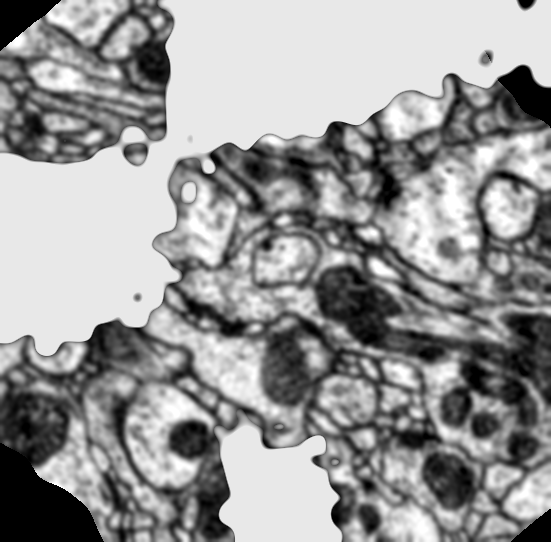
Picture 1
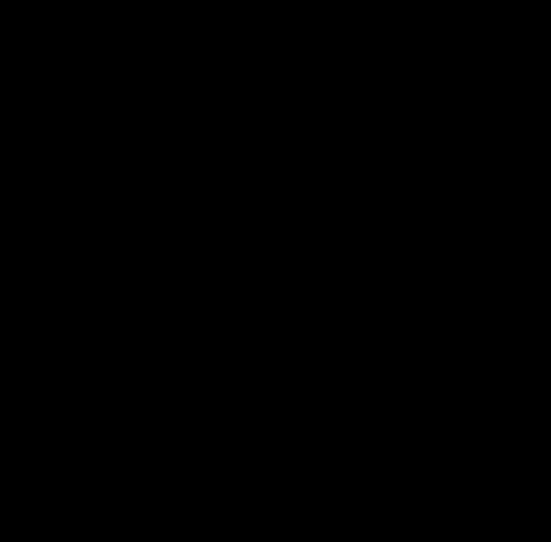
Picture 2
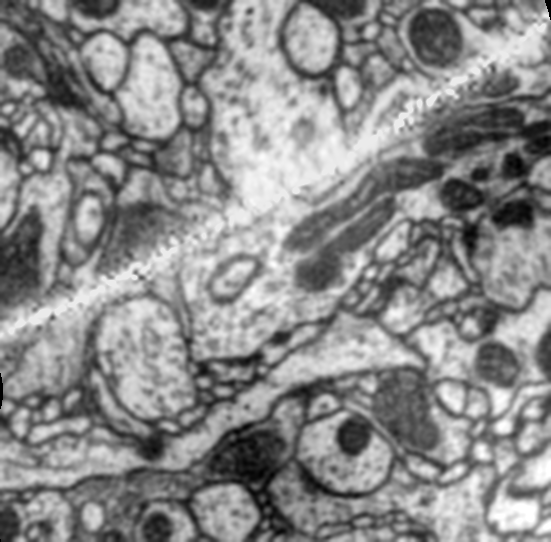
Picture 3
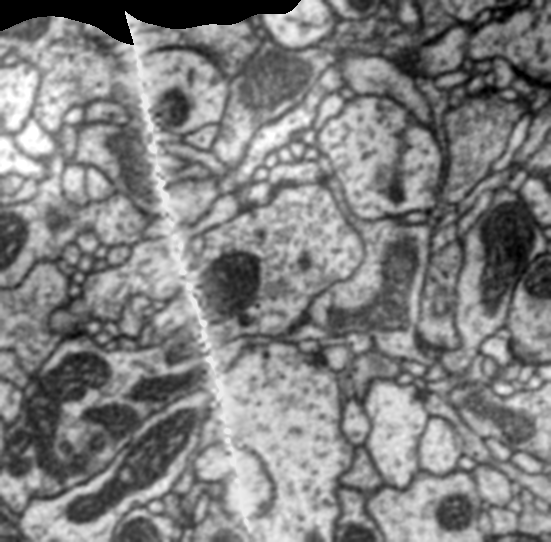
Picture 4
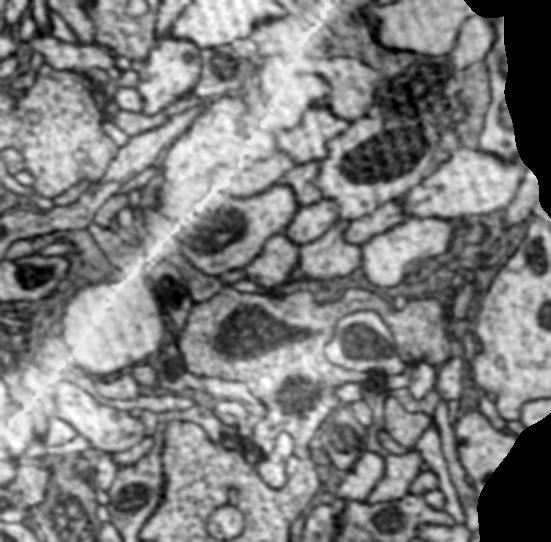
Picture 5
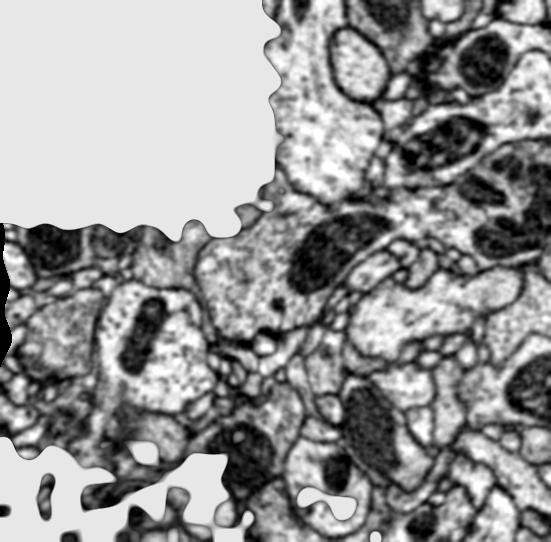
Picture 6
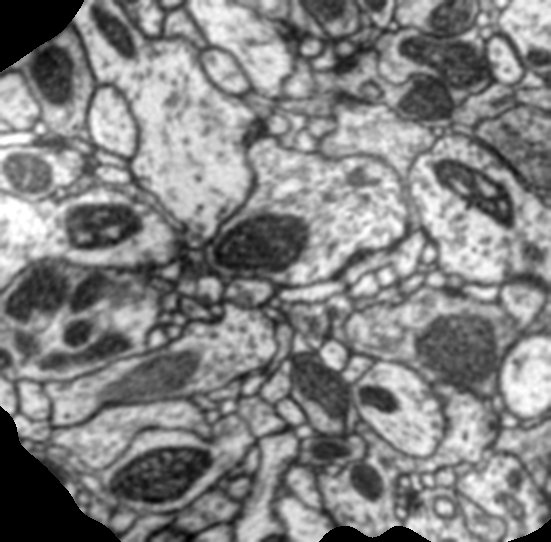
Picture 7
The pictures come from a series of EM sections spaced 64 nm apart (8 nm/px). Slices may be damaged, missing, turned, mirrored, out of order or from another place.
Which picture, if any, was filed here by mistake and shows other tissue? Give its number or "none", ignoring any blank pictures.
5

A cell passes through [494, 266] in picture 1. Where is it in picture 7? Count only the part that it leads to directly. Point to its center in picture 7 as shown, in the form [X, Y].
[107, 173]

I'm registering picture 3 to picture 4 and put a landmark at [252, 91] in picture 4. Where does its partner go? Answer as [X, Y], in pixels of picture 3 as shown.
[275, 447]

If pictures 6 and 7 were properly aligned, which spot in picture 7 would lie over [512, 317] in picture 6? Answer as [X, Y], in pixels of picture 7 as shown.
[152, 408]

